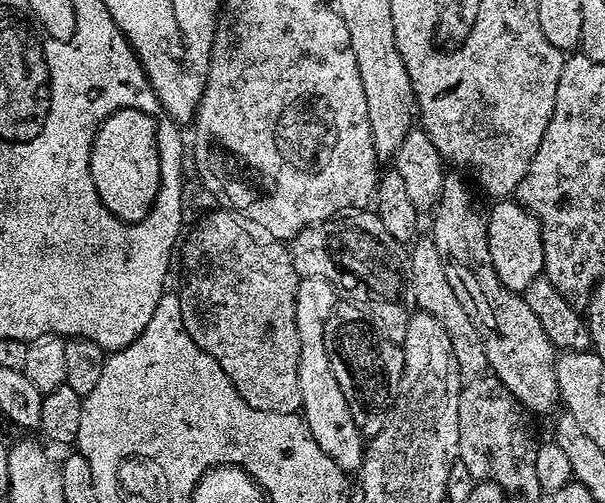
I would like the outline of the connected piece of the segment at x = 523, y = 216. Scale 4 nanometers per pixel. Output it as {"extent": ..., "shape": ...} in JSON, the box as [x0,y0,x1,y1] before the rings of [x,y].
{"extent":[485,200,543,292],"shape":[[[499,200],[492,206],[495,207],[485,214],[485,257],[505,289],[522,292],[543,274],[543,241],[539,222],[518,201]]]}

